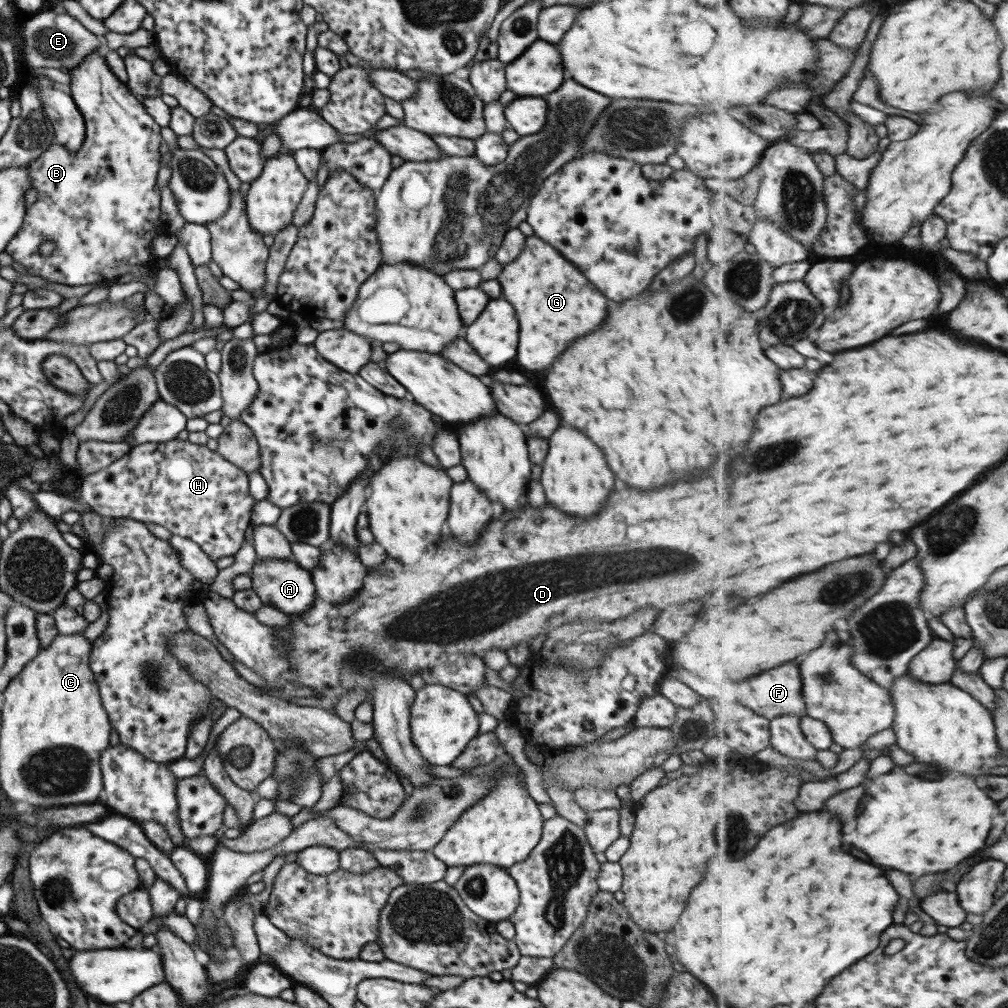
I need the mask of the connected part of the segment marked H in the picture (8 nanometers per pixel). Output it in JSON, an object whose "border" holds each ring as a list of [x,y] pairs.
{"border":[[[177,438],[139,444],[106,469],[82,476],[79,497],[100,516],[128,517],[143,523],[158,523],[173,535],[193,540],[214,563],[218,558],[235,555],[240,550],[256,502],[249,491],[248,473],[222,458],[216,451],[209,450],[206,445]]]}

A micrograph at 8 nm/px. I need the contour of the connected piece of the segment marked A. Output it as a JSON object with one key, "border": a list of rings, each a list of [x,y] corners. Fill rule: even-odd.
{"border":[[[260,560],[258,564],[254,564],[249,576],[252,579],[251,589],[261,598],[263,604],[278,608],[291,617],[304,614],[316,598],[311,572],[298,566],[294,560]]]}

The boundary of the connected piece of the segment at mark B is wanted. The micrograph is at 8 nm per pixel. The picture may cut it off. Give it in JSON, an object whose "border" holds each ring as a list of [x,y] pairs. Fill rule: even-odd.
{"border":[[[92,52],[84,62],[69,70],[72,98],[85,119],[84,143],[78,151],[72,152],[51,144],[29,164],[29,182],[38,192],[38,198],[28,208],[20,230],[4,251],[22,264],[28,274],[66,286],[94,284],[109,287],[110,280],[126,281],[128,276],[140,281],[154,268],[156,259],[150,252],[154,239],[167,232],[161,219],[161,192],[157,188],[158,172],[165,163],[165,158],[160,155],[161,126],[146,112],[127,84],[110,70],[104,53]],[[46,242],[56,244],[56,250],[49,256],[40,254],[40,246]]]}

